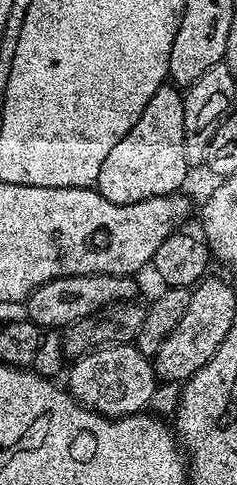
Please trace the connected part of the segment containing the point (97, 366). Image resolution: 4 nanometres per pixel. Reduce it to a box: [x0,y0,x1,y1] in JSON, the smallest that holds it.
[66,343,157,419]

